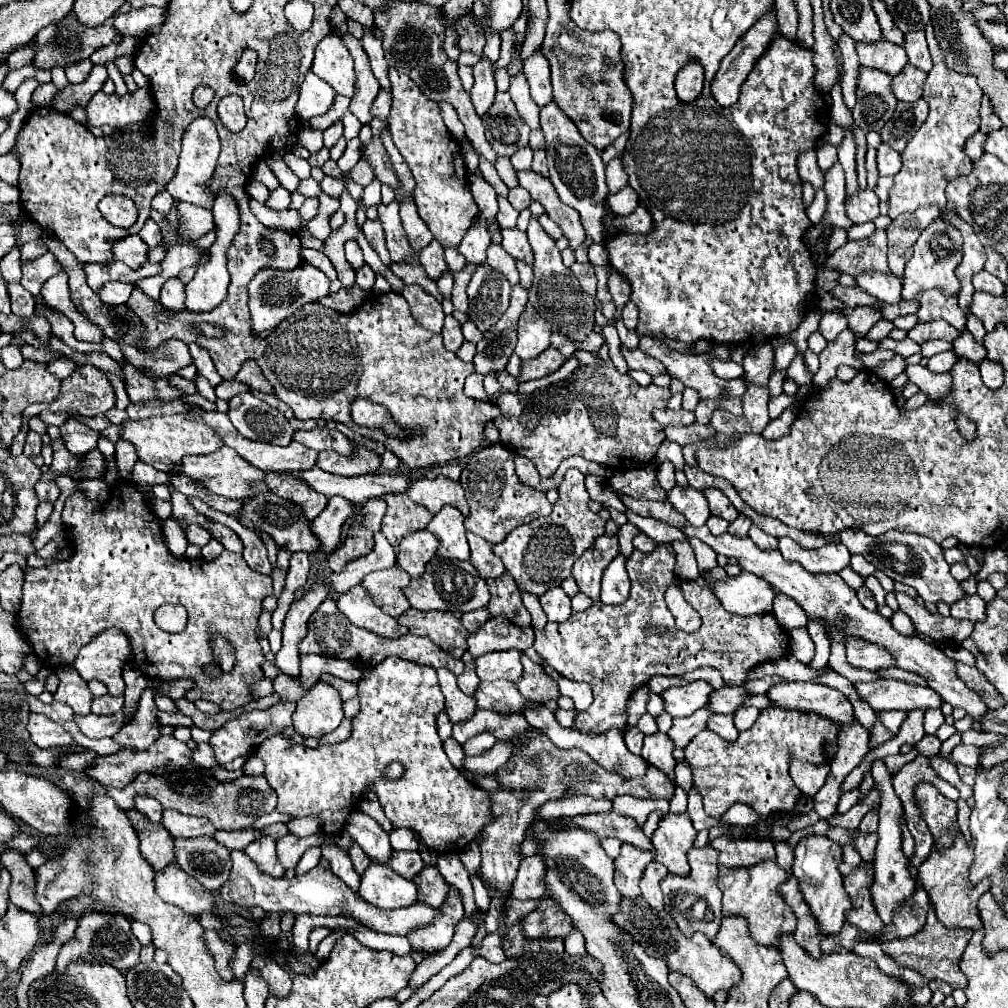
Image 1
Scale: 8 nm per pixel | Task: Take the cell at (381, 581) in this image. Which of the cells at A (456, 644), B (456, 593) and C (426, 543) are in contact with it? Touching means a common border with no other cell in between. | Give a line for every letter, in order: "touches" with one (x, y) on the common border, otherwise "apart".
A: touches (404, 612)
B: touches (405, 594)
C: touches (404, 571)

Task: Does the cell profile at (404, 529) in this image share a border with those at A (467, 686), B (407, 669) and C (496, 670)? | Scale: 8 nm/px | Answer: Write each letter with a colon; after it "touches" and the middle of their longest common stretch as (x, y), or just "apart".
A: apart
B: apart
C: apart

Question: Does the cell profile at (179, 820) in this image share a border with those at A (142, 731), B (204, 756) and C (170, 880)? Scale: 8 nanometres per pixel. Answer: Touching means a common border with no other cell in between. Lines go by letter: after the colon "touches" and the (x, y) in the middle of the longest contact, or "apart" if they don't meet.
A: apart
B: apart
C: apart

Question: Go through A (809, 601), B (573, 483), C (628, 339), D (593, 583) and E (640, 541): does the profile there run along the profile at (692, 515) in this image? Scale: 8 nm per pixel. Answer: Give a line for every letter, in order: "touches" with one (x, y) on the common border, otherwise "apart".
A: touches (696, 526)
B: apart
C: apart
D: apart
E: apart

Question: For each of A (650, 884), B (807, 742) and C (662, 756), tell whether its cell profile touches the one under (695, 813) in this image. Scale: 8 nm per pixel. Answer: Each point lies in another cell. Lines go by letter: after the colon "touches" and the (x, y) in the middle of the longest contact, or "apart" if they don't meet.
A: apart
B: touches (703, 803)
C: apart

